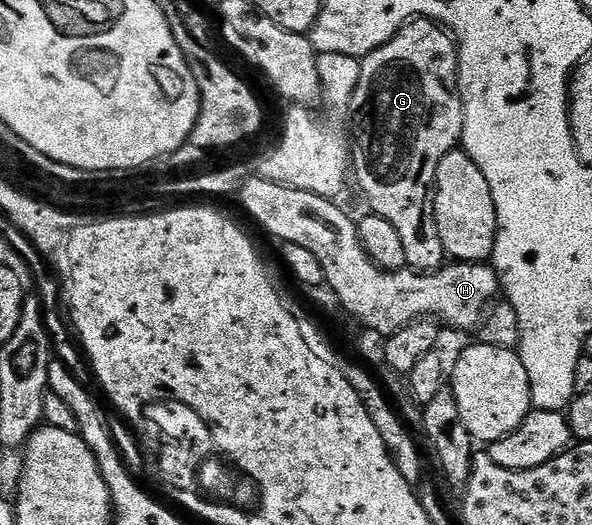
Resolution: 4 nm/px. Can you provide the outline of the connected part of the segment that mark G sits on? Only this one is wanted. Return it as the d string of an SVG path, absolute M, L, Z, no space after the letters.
M414 19L402 30L395 32L388 43L384 43L376 51L372 51L362 61L360 79L356 83L356 91L352 95L350 105L354 109L354 141L352 137L352 177L358 180L358 185L362 188L362 193L366 196L366 201L370 204L369 212L376 217L388 219L392 227L396 227L396 232L404 243L404 259L407 266L417 269L419 273L432 273L436 269L442 268L447 260L444 251L444 243L440 243L440 231L436 227L434 218L434 203L432 200L432 190L434 187L434 176L440 167L440 159L444 155L455 152L462 144L462 132L464 131L464 107L462 106L462 94L458 92L458 46L451 34L437 21L425 19Z

